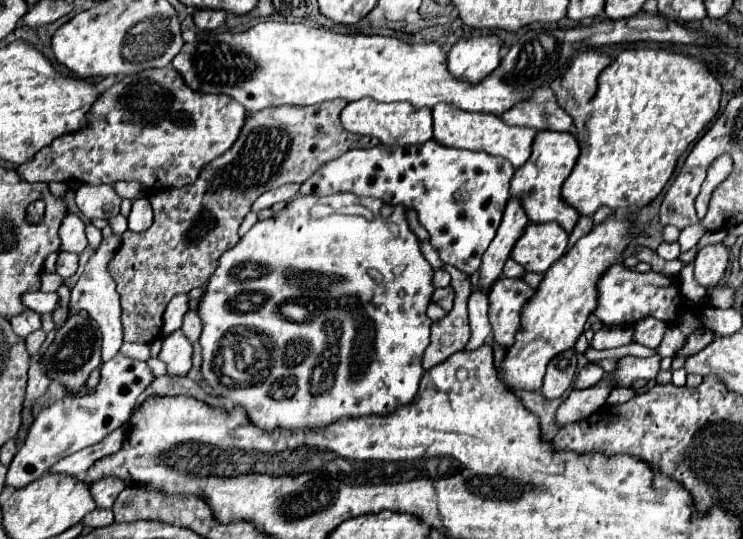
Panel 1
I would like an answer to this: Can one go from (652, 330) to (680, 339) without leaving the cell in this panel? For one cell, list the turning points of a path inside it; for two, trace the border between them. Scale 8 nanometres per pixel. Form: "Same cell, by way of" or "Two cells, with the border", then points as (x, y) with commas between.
Two cells, with the border (657, 349), (660, 346), (660, 343), (662, 342), (666, 329), (669, 326)

